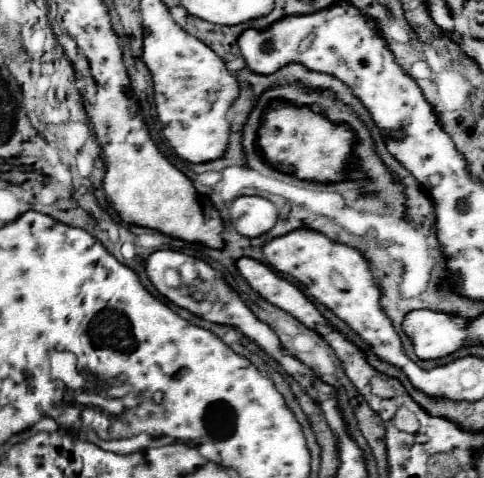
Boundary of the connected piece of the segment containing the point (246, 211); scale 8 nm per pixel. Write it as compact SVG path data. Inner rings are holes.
M241 196L231 203L230 219L238 233L246 237L258 237L274 227L276 207L264 197Z

